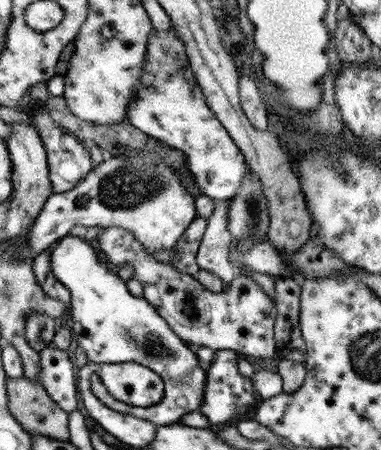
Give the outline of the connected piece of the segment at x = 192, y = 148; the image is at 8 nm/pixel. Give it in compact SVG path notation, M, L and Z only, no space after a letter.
M173 27L168 32L156 30L156 38L152 38L152 54L148 54L148 70L143 70L142 81L143 85L135 92L135 97L131 100L132 106L129 111L131 117L128 118L128 122L152 138L182 150L186 154L186 170L196 178L202 194L215 201L234 198L247 175L245 156L222 123L216 120L214 112L210 110L189 63L187 50L184 49L184 44L180 42L180 36Z

